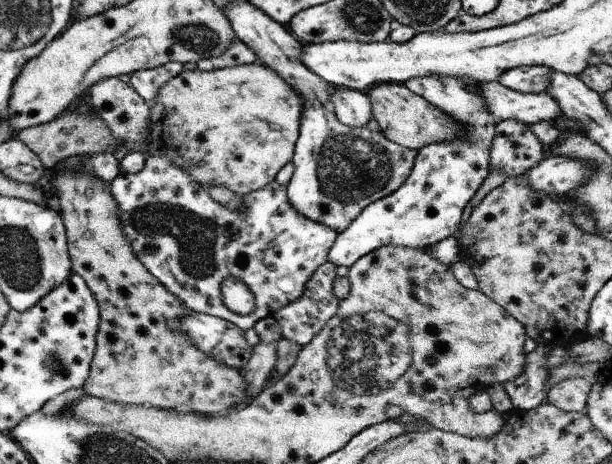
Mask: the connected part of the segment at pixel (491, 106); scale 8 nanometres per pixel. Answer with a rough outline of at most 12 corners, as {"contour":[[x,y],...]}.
{"contour":[[493,81],[480,97],[497,122],[558,123],[548,91],[520,93]]}

